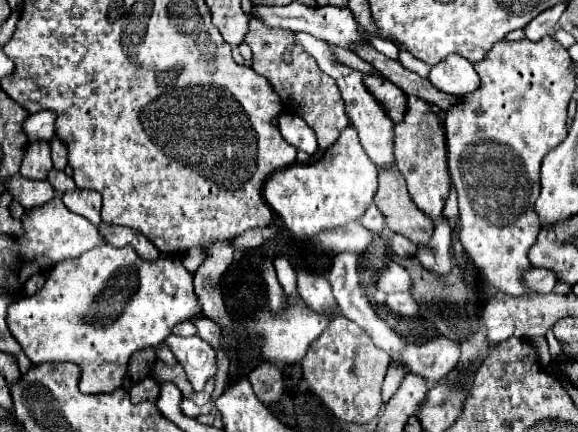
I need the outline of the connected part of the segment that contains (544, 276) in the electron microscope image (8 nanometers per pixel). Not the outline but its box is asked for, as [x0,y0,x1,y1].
[524,268,556,294]

